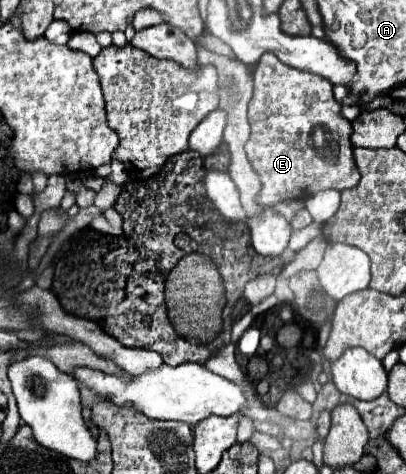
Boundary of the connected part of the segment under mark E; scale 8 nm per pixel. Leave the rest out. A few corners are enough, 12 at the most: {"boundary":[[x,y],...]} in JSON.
{"boundary":[[255,67],[257,203],[359,183],[333,85]]}

